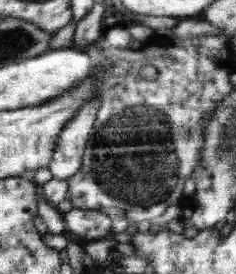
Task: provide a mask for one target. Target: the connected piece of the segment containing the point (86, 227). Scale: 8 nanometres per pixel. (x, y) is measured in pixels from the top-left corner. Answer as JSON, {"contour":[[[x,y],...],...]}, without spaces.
{"contour":[[[72,208],[63,213],[66,231],[84,237],[86,241],[102,239],[110,233],[112,221],[104,212],[93,209]]]}

